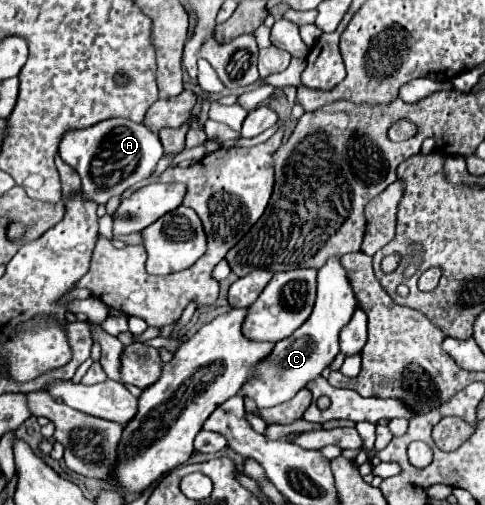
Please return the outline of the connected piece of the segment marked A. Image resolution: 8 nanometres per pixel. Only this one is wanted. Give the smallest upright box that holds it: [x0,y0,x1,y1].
[60,118,162,204]

